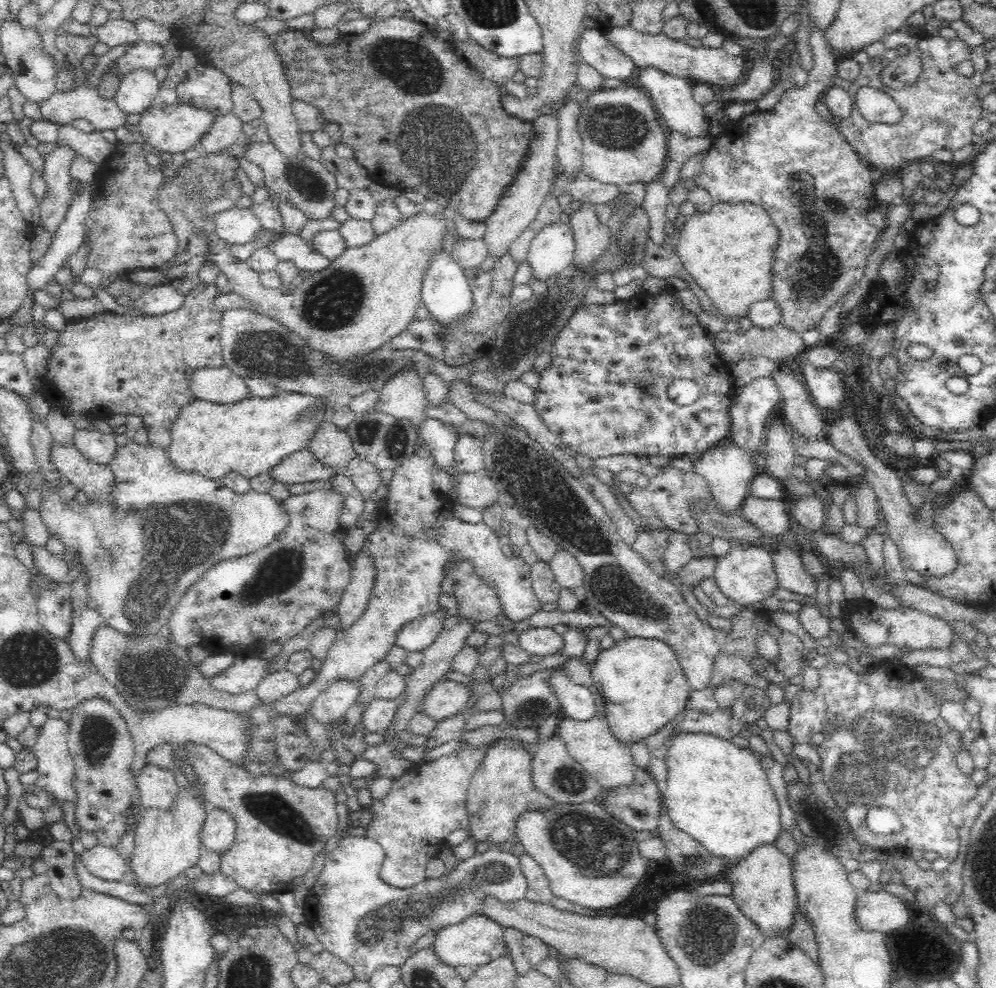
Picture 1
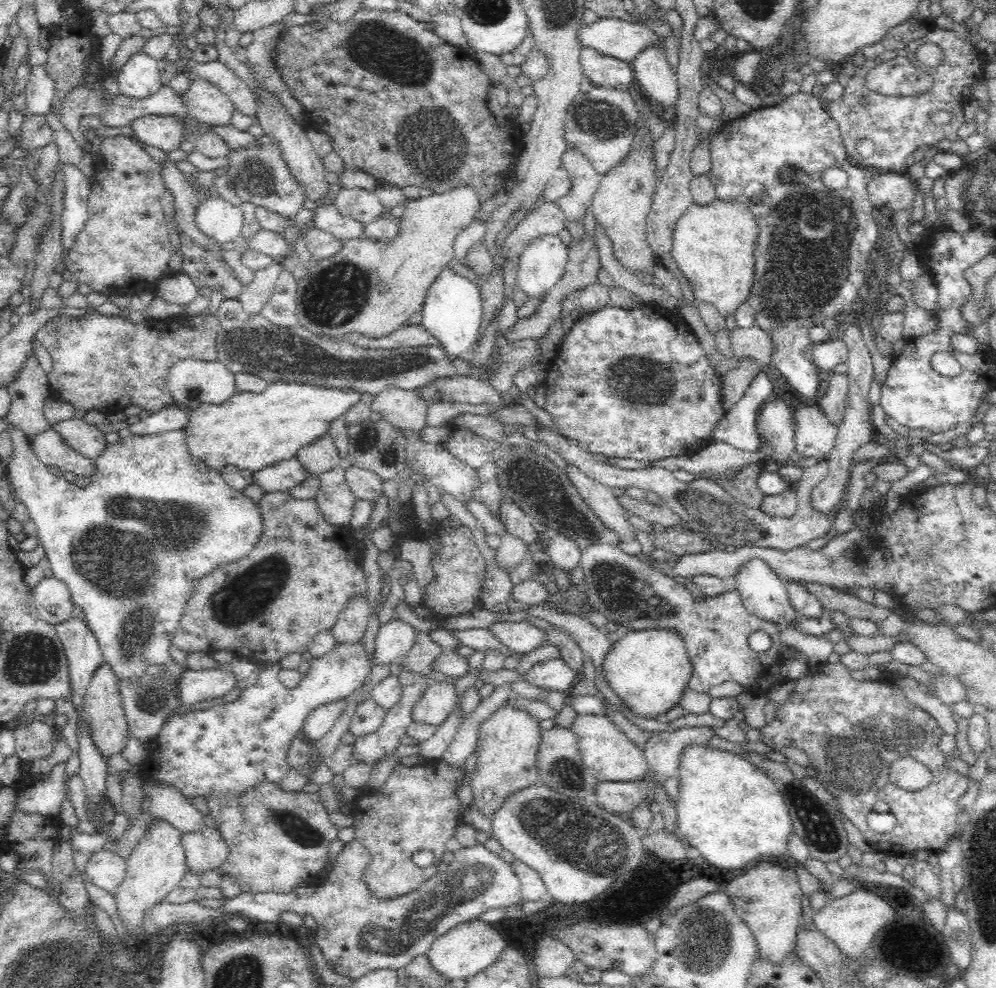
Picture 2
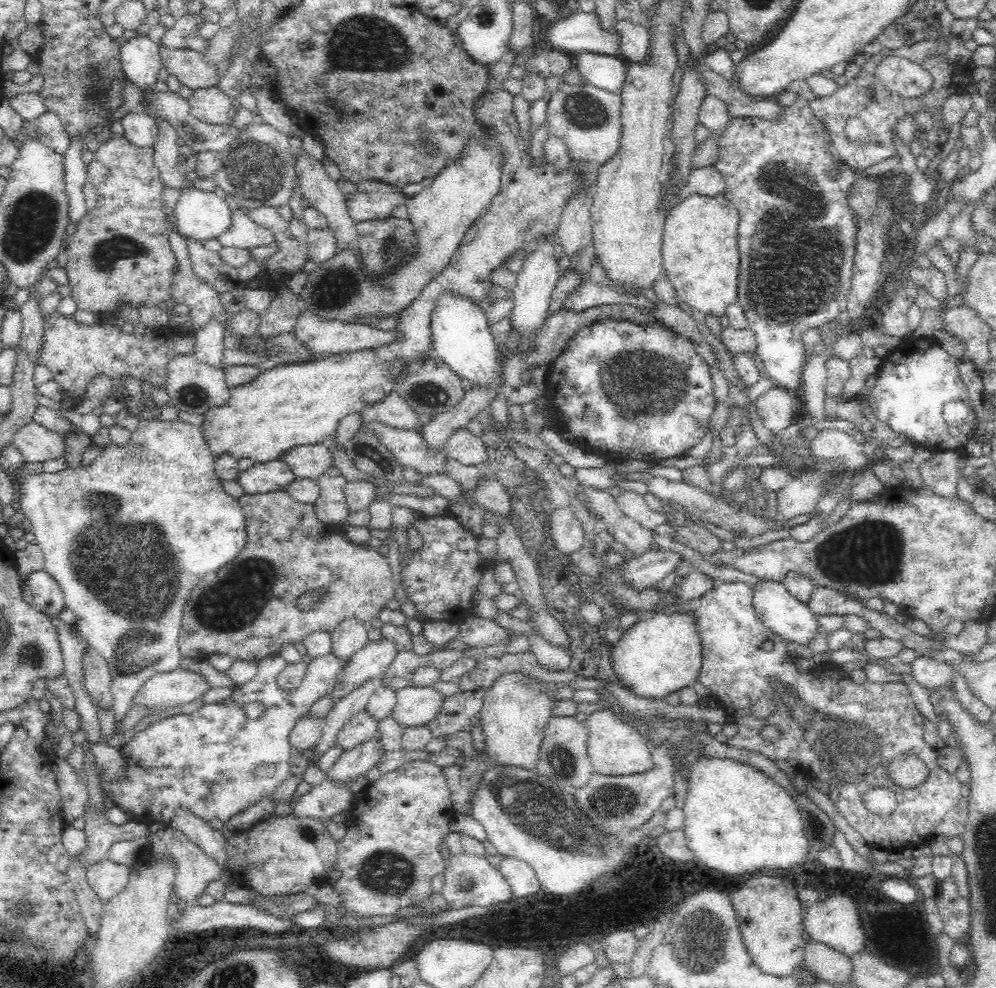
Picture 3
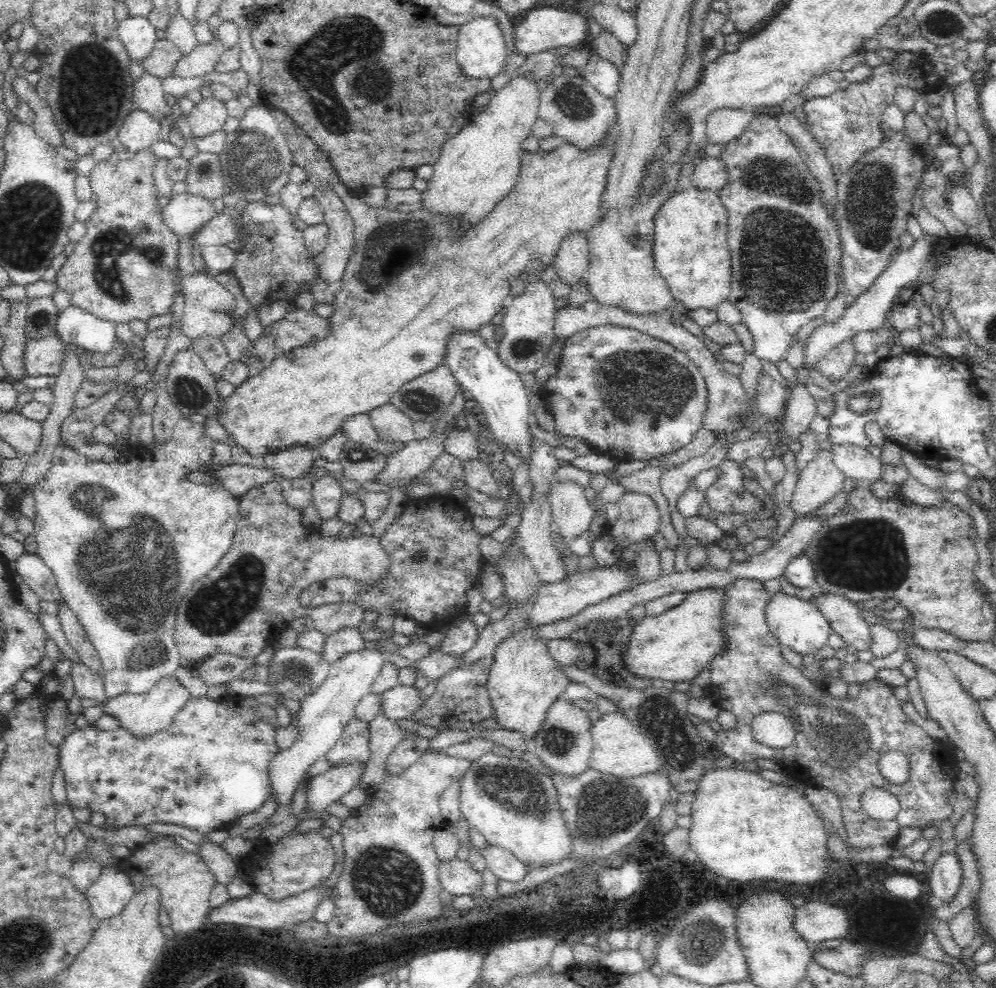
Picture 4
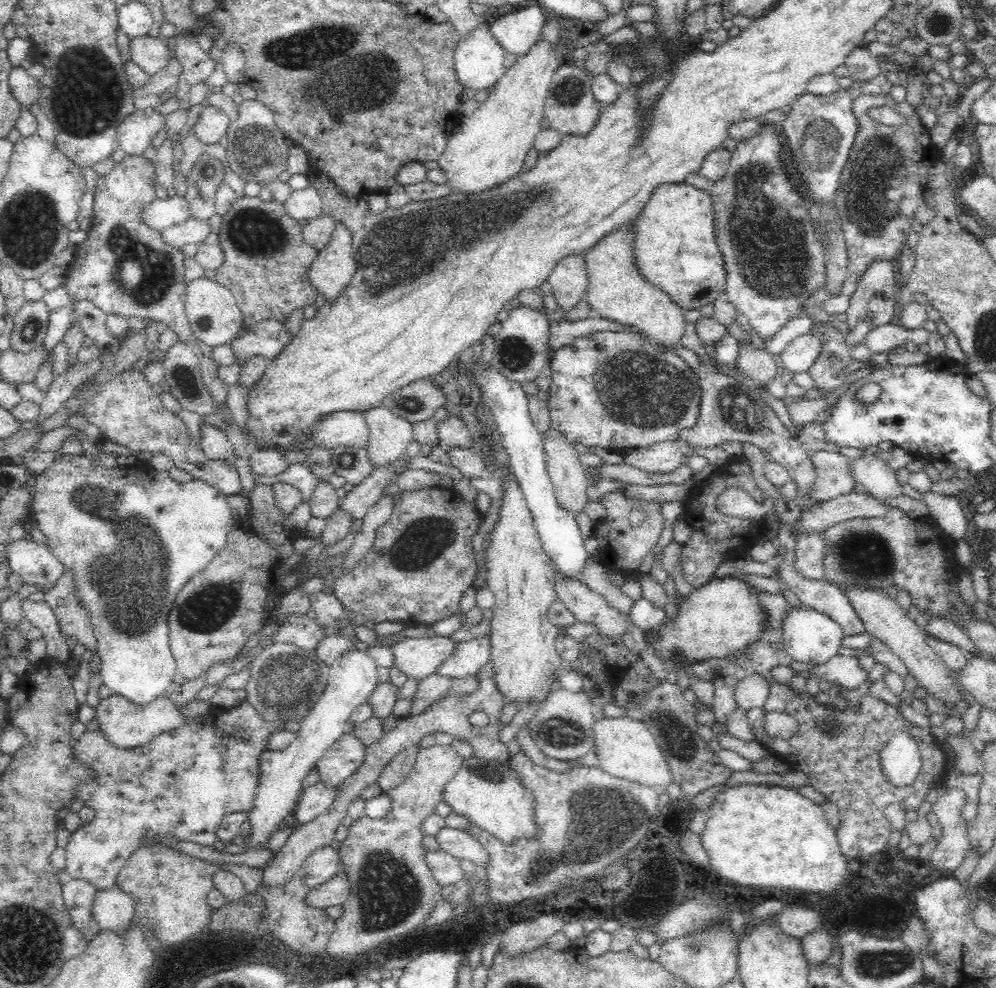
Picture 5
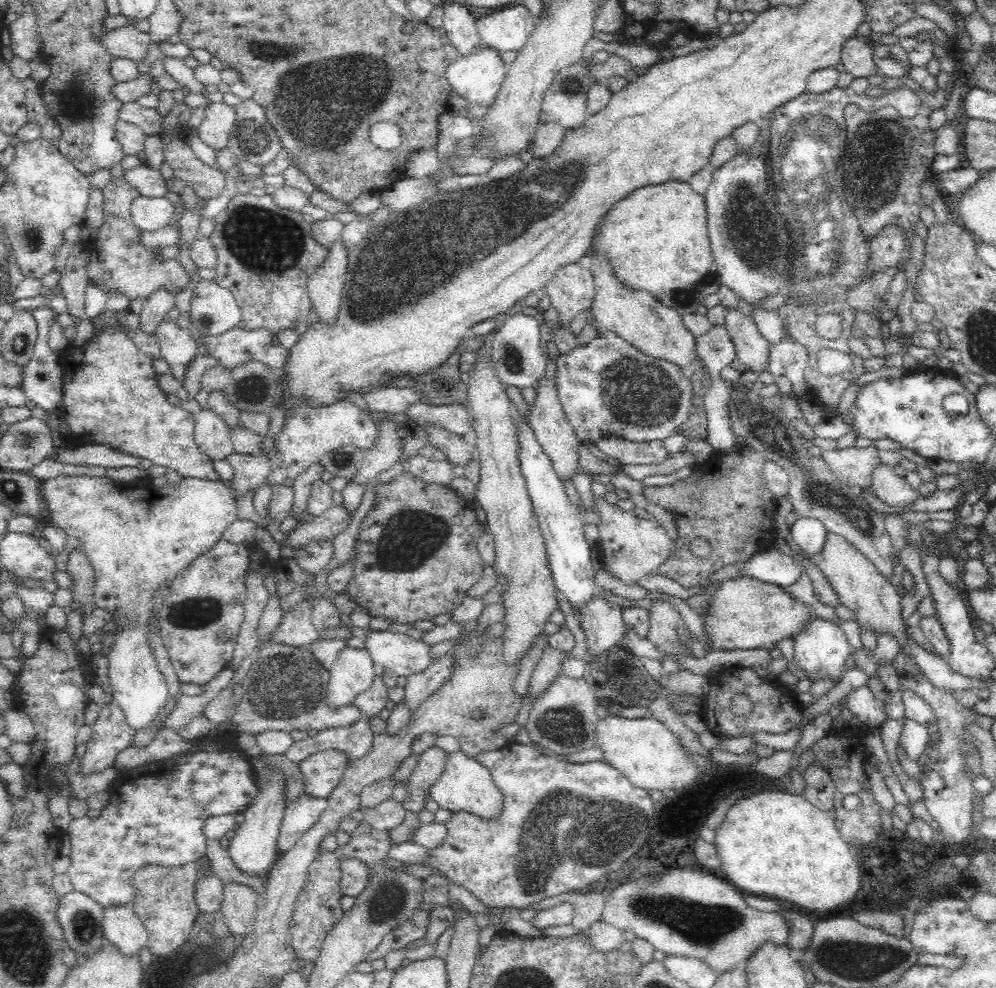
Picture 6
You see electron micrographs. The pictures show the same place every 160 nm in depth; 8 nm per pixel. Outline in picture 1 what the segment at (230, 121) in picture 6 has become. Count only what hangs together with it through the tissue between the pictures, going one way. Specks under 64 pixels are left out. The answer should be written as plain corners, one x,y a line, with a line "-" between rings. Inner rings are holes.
198,63
177,89
177,102
210,111
214,117
232,112
231,81
212,66

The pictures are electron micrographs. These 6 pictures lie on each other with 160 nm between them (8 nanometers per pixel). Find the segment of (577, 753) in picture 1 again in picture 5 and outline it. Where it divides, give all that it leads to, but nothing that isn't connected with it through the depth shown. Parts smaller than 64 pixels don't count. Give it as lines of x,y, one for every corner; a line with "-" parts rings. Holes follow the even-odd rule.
629,716
604,717
594,723
593,731
595,734
594,748
580,758
582,765
598,767
612,777
656,787
659,790
664,790
675,782
666,757
661,753
659,744
643,720
632,719

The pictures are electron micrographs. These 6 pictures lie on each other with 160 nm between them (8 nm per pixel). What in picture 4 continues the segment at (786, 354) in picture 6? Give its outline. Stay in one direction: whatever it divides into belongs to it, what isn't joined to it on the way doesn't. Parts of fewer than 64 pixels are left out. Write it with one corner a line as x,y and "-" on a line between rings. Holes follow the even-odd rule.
924,235
919,240
915,240
914,245
908,250
898,249
892,260
886,265
884,272
876,277
876,280
868,288
867,292
860,294
858,297
850,300
844,314
834,320
834,322
825,322
818,326
802,340
804,347
804,363
803,366
811,369
817,368
818,361
829,350
832,350
839,342
850,338
860,331
878,330
882,325
887,324
888,312
892,308
894,298
898,295
901,289
914,285
916,278
920,276
922,267
926,265
926,260
932,252
932,246
938,242
938,237

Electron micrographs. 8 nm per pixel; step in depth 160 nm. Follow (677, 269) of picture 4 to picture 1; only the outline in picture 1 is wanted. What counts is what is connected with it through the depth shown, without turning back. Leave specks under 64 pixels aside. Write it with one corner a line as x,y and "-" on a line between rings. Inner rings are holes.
751,202
715,203
706,212
688,215
679,232
675,253
684,269
725,316
746,316
748,306
770,299
770,264
778,242
778,230
764,209

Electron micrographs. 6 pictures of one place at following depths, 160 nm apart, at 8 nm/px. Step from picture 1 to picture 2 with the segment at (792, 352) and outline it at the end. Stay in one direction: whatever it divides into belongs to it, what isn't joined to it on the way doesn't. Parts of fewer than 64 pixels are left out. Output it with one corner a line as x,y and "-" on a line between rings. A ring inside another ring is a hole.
754,324
750,328
734,327
729,332
733,354
740,358
748,356
760,363
770,363
770,354
774,352
772,339
768,333

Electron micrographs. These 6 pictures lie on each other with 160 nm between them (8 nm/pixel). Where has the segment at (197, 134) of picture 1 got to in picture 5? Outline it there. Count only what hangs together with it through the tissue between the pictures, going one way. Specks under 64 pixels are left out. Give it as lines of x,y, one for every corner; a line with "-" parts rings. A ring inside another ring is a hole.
156,108
130,113
116,126
117,142
128,156
141,156
151,146
153,136
164,126
164,115

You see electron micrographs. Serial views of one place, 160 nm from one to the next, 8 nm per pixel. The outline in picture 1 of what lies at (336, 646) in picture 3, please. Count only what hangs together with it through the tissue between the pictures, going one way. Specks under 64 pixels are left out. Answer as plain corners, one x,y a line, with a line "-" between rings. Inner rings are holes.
361,549
350,559
351,583
344,589
336,608
340,622
336,628
338,632
352,628
360,620
360,616
368,606
376,582
376,567
370,555
366,555

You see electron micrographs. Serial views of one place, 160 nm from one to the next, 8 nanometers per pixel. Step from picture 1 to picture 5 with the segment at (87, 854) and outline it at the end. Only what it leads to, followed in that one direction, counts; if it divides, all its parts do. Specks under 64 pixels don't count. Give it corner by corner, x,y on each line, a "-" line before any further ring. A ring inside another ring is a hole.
116,884
112,888
97,891
92,916
100,930
124,936
134,924
135,904

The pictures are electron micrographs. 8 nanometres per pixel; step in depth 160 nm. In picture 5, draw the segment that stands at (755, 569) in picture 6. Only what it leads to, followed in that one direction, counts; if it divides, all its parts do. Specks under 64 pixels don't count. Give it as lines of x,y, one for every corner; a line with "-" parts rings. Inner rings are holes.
778,553
774,560
777,563
776,578
779,578
786,588
797,595
802,606
812,607
818,612
827,614
840,624
846,637
865,633
864,624
838,585
826,578
812,580
802,576
794,569
794,564
789,564

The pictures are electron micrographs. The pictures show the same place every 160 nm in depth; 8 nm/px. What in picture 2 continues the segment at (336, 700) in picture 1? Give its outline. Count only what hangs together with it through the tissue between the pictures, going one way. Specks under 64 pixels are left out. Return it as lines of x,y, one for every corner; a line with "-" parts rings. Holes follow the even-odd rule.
337,700
309,712
299,732
300,739
310,742
320,740
334,726
347,705
344,701

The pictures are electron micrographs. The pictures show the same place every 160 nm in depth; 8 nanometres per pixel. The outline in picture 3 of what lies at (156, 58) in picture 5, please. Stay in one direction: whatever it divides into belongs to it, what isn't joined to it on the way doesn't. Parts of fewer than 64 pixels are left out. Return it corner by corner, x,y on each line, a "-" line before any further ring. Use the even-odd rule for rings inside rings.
159,46
160,61
162,69
166,69
170,75
174,75
182,85
189,89
202,89
217,87
219,81
217,66
209,66
203,60
203,54
186,48
168,48

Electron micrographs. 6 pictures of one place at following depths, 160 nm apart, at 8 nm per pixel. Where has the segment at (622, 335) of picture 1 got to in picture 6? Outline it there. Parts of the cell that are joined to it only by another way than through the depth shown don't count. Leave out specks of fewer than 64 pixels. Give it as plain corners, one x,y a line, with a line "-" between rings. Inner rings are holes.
604,330
586,346
558,356
556,384
565,415
584,444
612,435
633,442
666,438
689,417
693,392
680,367
644,355
615,332

